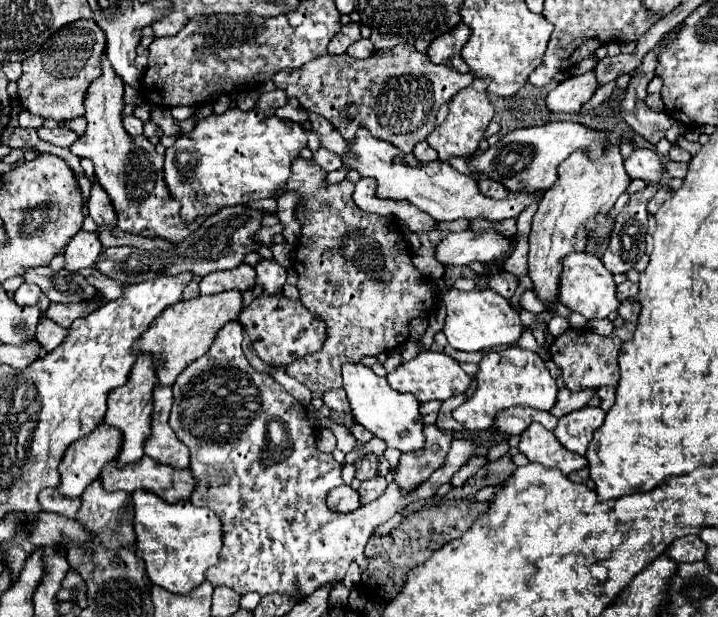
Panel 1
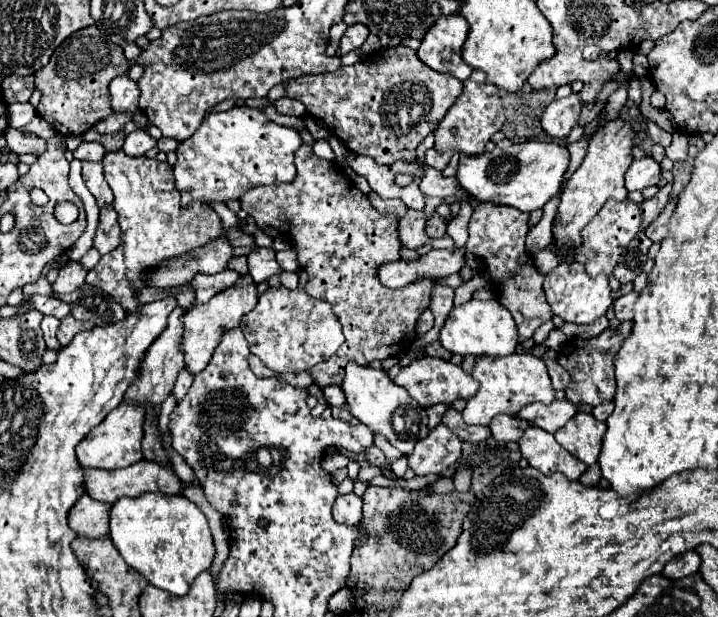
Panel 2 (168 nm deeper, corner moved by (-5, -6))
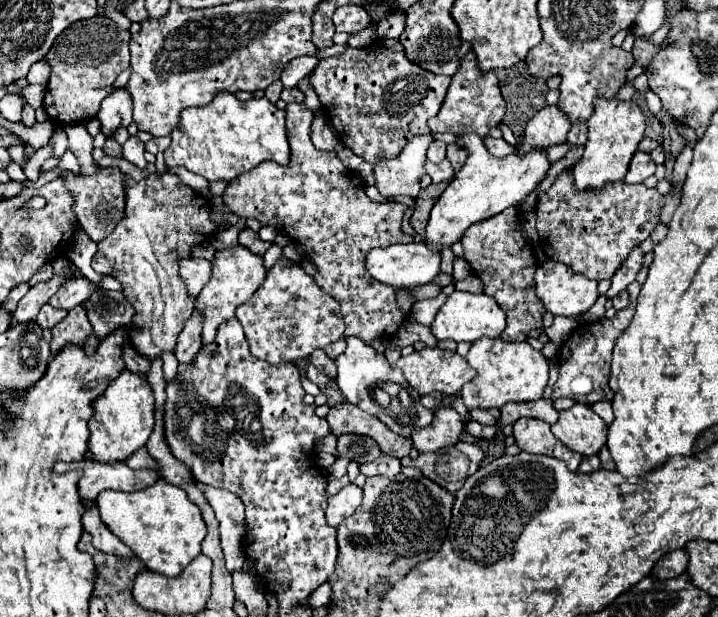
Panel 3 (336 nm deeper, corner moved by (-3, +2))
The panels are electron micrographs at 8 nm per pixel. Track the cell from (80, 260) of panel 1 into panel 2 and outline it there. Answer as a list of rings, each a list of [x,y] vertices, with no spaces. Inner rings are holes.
[[[68,262],[60,268],[60,274],[56,278],[56,282],[52,284],[52,292],[54,296],[62,296],[62,294],[70,294],[76,288],[80,288],[84,284],[86,278],[86,270],[78,264],[78,262]]]

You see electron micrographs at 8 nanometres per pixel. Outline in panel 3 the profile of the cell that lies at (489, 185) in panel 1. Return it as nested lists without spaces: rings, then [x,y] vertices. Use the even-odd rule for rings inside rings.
[[[508,208],[504,214],[496,214],[496,218],[472,224],[462,238],[462,246],[464,258],[470,262],[474,274],[484,282],[484,294],[492,296],[506,312],[506,328],[500,338],[506,342],[524,342],[530,330],[542,328],[542,316],[546,310],[544,304],[540,304],[540,298],[536,298],[534,284],[538,260],[522,236],[518,210]]]

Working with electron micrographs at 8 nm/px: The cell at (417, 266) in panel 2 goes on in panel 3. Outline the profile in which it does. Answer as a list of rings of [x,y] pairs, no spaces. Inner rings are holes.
[[[394,244],[388,248],[374,248],[366,256],[366,268],[382,284],[394,286],[394,288],[410,288],[410,286],[422,286],[434,280],[434,276],[440,272],[440,252],[430,250],[426,244]]]

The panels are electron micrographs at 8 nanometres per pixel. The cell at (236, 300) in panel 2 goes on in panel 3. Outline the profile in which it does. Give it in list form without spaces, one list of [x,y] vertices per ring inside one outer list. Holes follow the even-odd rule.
[[[232,246],[226,248],[222,252],[216,254],[214,262],[212,262],[212,278],[206,284],[206,288],[202,288],[202,292],[198,294],[194,308],[200,310],[200,314],[204,314],[204,328],[202,328],[202,346],[204,344],[212,344],[216,330],[222,322],[226,322],[228,318],[234,316],[236,308],[240,304],[244,304],[246,300],[252,298],[252,294],[260,288],[260,284],[264,282],[266,270],[262,264],[262,258],[252,254],[248,248],[244,246]]]

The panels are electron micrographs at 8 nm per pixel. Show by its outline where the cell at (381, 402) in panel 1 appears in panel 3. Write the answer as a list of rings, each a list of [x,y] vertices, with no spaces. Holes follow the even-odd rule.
[[[348,336],[348,346],[346,346],[344,354],[340,354],[340,356],[336,358],[336,368],[338,368],[336,384],[338,384],[340,392],[346,396],[346,400],[348,400],[350,404],[356,404],[356,406],[362,408],[364,412],[368,412],[368,414],[380,418],[392,432],[396,432],[396,434],[400,434],[400,436],[404,436],[404,438],[410,438],[416,428],[430,426],[434,412],[432,412],[432,410],[426,410],[424,406],[420,406],[420,394],[416,394],[416,392],[408,386],[408,382],[404,380],[404,376],[402,376],[398,370],[394,370],[394,368],[386,362],[384,354],[378,354],[372,346],[364,344],[360,338]],[[384,382],[398,382],[402,388],[406,388],[406,390],[410,392],[412,402],[414,402],[414,410],[416,410],[416,414],[414,414],[414,418],[410,420],[410,424],[398,424],[398,422],[396,422],[392,416],[388,416],[388,414],[380,408],[380,404],[374,400],[374,394],[372,394],[374,388],[378,388],[378,386],[384,384]]]

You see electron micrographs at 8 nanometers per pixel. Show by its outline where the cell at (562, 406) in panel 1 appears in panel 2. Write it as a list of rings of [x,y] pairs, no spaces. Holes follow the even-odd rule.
[[[554,400],[552,404],[542,404],[542,402],[534,402],[526,408],[522,408],[516,418],[520,420],[526,420],[542,430],[548,430],[548,432],[556,432],[560,430],[572,416],[576,414],[576,406],[572,402],[558,402]]]

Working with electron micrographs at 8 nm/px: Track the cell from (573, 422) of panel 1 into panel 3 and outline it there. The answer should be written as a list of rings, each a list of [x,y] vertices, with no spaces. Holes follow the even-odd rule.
[[[574,404],[570,410],[562,410],[552,432],[564,446],[582,456],[598,454],[606,444],[606,424],[596,418],[588,404]]]

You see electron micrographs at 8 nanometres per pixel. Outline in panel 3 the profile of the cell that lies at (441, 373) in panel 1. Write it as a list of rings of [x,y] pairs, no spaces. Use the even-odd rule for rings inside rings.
[[[424,348],[420,352],[412,352],[408,356],[402,356],[396,362],[396,368],[404,372],[404,378],[408,384],[420,394],[430,394],[430,392],[442,392],[442,394],[458,394],[466,382],[470,382],[476,376],[476,370],[458,354],[458,352],[446,352],[440,348]]]

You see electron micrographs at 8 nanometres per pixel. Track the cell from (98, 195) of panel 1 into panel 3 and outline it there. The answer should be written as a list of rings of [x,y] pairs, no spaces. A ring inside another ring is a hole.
[[[74,124],[74,126],[64,126],[66,134],[68,134],[68,148],[74,152],[74,156],[78,158],[80,164],[80,174],[82,176],[92,176],[92,174],[100,174],[100,166],[96,166],[94,158],[92,158],[92,150],[94,150],[94,138],[86,132],[84,124]]]

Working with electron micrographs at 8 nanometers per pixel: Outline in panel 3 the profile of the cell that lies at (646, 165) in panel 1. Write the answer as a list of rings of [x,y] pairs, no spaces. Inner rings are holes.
[[[636,152],[632,162],[630,162],[630,170],[624,178],[626,184],[640,184],[644,182],[648,176],[654,174],[654,168],[656,168],[656,162],[652,162],[650,154],[644,154],[644,152]]]

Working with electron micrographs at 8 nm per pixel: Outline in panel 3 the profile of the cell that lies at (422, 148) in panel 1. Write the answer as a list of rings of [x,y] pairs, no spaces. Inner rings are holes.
[[[434,140],[428,148],[428,160],[430,162],[442,162],[446,158],[446,144],[440,140]]]

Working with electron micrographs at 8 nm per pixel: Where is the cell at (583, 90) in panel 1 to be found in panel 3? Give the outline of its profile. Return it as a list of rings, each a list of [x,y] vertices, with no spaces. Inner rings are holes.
[[[558,104],[544,106],[534,118],[528,122],[524,130],[524,142],[518,152],[524,154],[532,148],[550,148],[552,144],[566,142],[566,134],[570,130],[570,118],[558,108]]]

